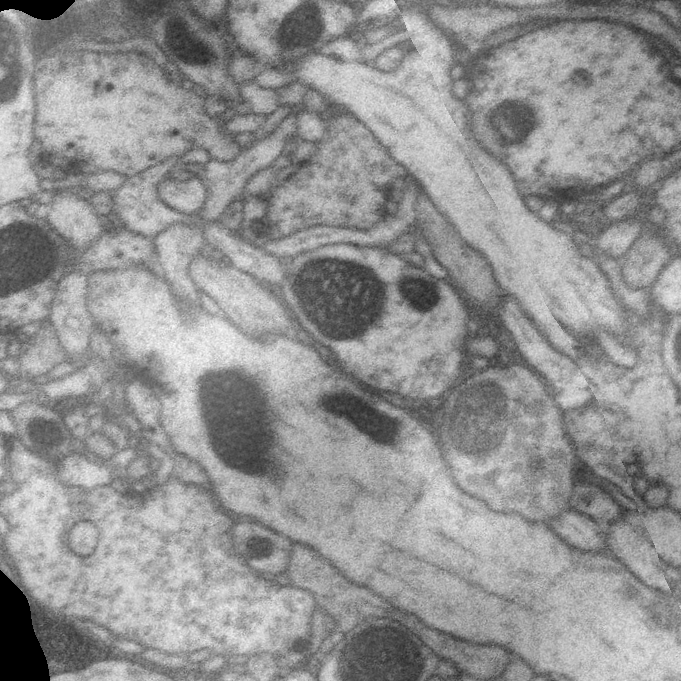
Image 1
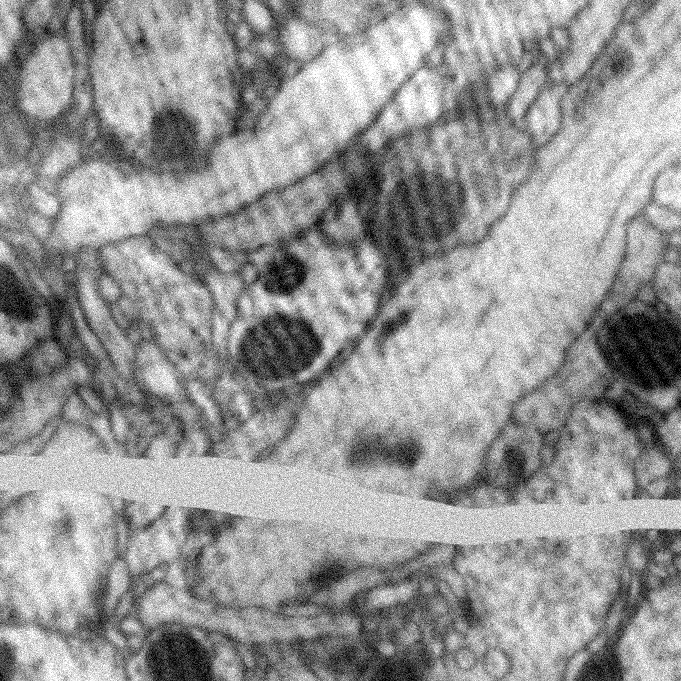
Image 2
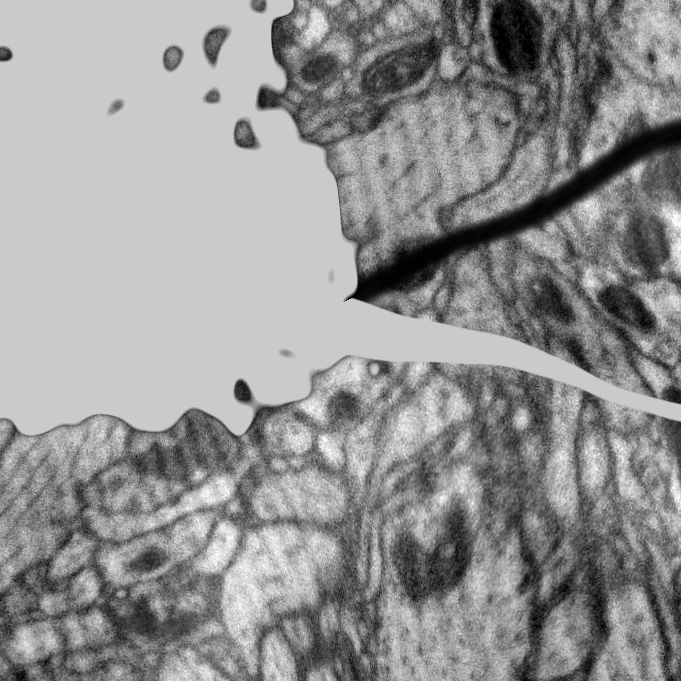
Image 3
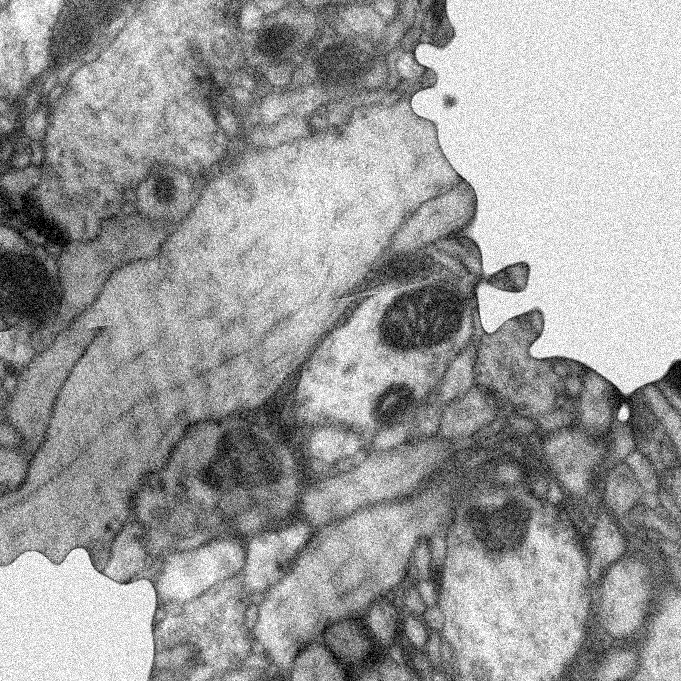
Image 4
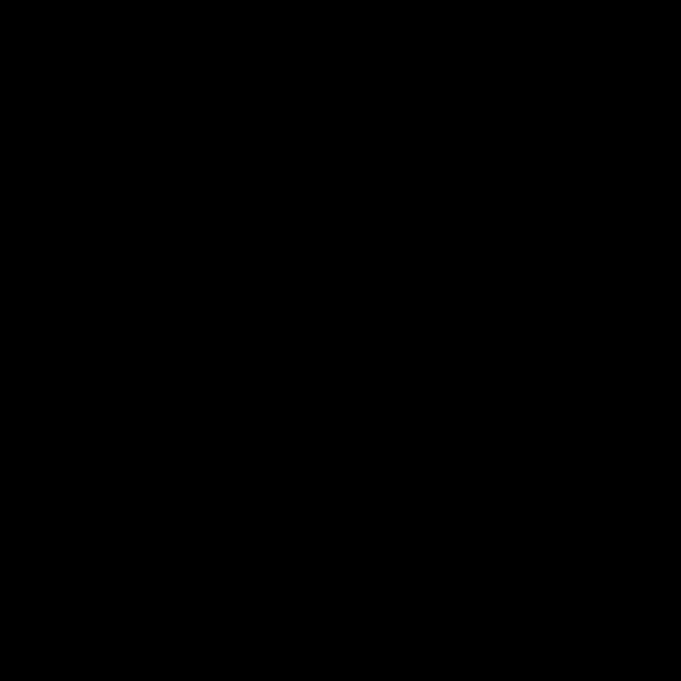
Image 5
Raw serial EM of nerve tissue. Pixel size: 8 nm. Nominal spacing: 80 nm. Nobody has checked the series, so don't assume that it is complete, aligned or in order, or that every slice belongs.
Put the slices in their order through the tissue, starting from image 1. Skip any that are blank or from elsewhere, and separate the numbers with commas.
1, 2, 4, 3

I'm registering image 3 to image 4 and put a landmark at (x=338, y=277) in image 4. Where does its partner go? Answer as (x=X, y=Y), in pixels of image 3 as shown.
(x=363, y=254)

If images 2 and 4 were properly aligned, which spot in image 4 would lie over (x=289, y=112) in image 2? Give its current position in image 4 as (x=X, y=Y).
(x=395, y=562)

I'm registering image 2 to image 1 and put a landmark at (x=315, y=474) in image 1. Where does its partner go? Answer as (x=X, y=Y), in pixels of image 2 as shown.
(x=439, y=377)

